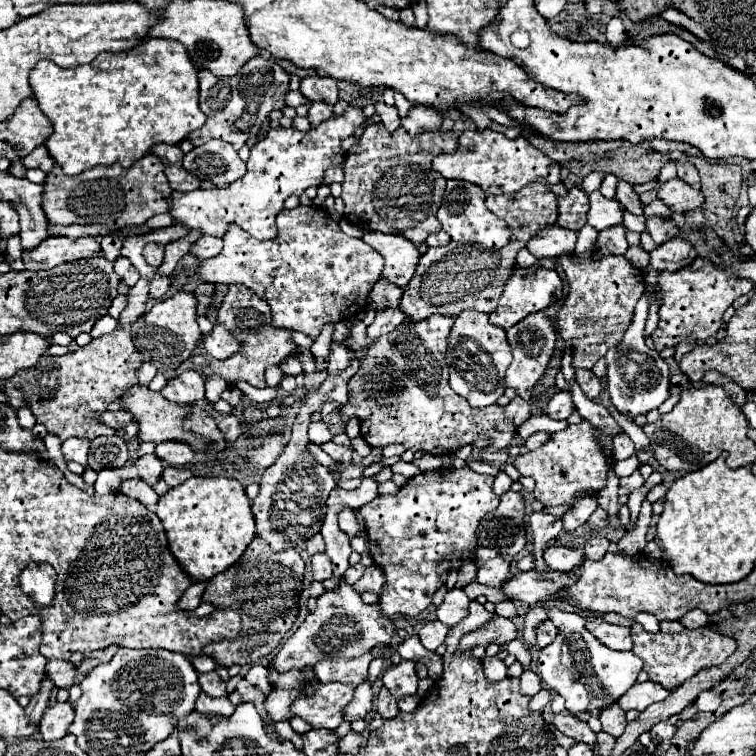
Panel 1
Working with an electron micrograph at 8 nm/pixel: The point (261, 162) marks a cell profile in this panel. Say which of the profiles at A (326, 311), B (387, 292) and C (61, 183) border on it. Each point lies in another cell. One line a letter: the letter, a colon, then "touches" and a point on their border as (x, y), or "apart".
A: touches (251, 234)
B: apart
C: touches (169, 201)

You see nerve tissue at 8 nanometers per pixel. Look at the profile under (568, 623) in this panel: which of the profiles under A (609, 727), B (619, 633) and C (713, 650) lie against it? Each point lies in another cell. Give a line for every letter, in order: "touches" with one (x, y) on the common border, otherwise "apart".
A: touches (607, 706)
B: touches (602, 642)
C: touches (639, 658)

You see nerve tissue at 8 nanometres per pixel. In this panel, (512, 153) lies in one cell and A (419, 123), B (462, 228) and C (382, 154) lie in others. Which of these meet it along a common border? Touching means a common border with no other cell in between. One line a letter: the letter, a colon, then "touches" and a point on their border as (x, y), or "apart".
A: apart
B: touches (470, 182)
C: touches (438, 155)

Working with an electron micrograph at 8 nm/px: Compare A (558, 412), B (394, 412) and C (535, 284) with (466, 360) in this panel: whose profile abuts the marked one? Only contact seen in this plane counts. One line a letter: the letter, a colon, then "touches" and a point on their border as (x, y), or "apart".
A: apart
B: touches (449, 375)
C: touches (494, 325)

